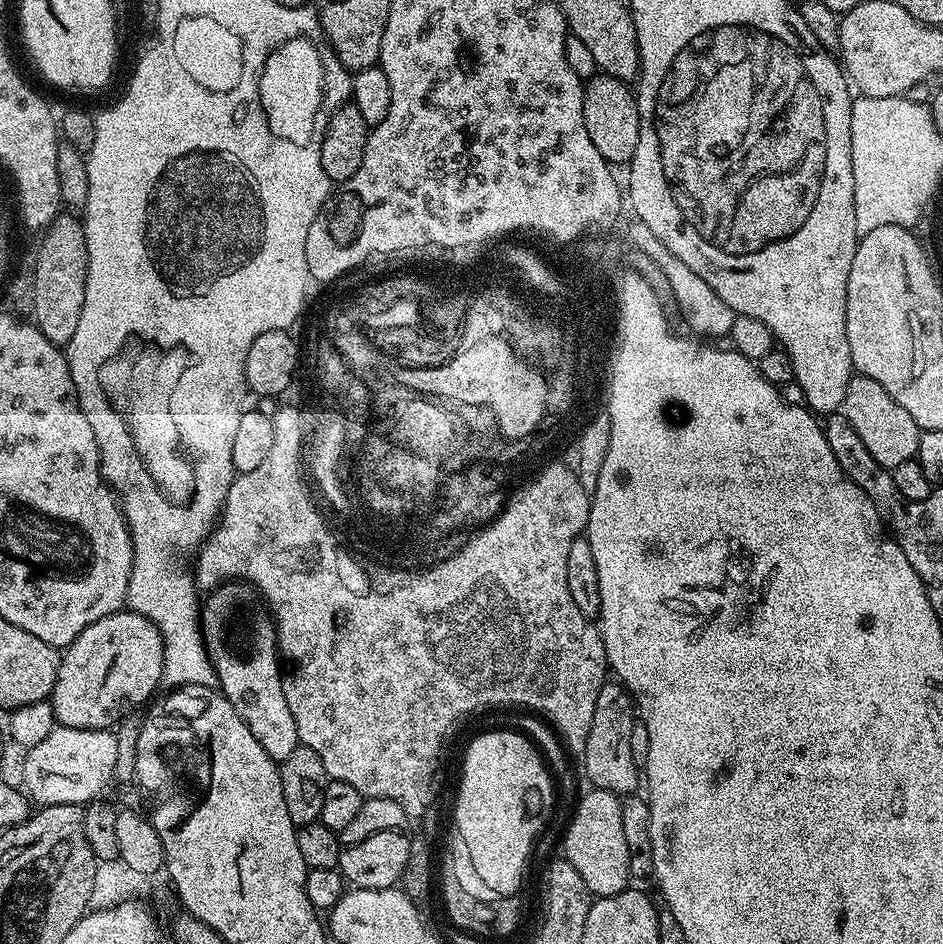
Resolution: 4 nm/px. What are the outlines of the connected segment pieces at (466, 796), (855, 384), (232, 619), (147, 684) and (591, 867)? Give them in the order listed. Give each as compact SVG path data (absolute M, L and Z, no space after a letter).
M490 730L483 740L472 744L454 828L460 831L468 860L477 878L492 891L489 893L496 896L519 893L524 867L532 856L532 843L552 812L552 783L553 777L540 749L519 731Z
M853 375L846 386L842 411L850 426L854 426L858 438L862 438L862 446L870 450L870 458L874 458L874 462L891 470L902 462L915 460L922 430L914 418L910 418L910 414L906 414L906 410L902 410L902 406L898 406L898 402L894 402L894 398L890 398L890 394L886 394L886 390L874 382L874 378Z
M221 582L203 597L200 618L204 645L216 668L218 688L274 761L290 758L300 744L294 714L286 706L281 658L274 621L255 588L247 582Z
M131 610L106 614L60 652L58 678L50 697L57 725L95 732L111 729L124 712L153 699L152 691L161 687L163 675L164 649L156 625Z
M592 788L580 800L580 805L576 808L576 813L572 816L572 821L568 824L568 833L564 836L564 852L562 852L563 859L570 862L570 866L574 866L574 870L578 870L578 874L582 874L582 882L586 882L588 891L592 893L593 897L599 898L602 896L613 896L619 892L625 891L629 887L630 881L630 850L626 846L626 833L622 830L622 800L615 792L607 792L601 788Z

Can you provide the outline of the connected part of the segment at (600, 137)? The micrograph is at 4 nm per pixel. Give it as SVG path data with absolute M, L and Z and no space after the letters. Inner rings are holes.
M597 74L584 85L584 101L582 102L582 118L586 122L586 134L590 134L590 142L594 142L594 147L598 149L598 154L607 160L609 165L627 165L634 158L634 150L638 146L640 137L640 115L636 105L636 92L633 91L625 81Z

